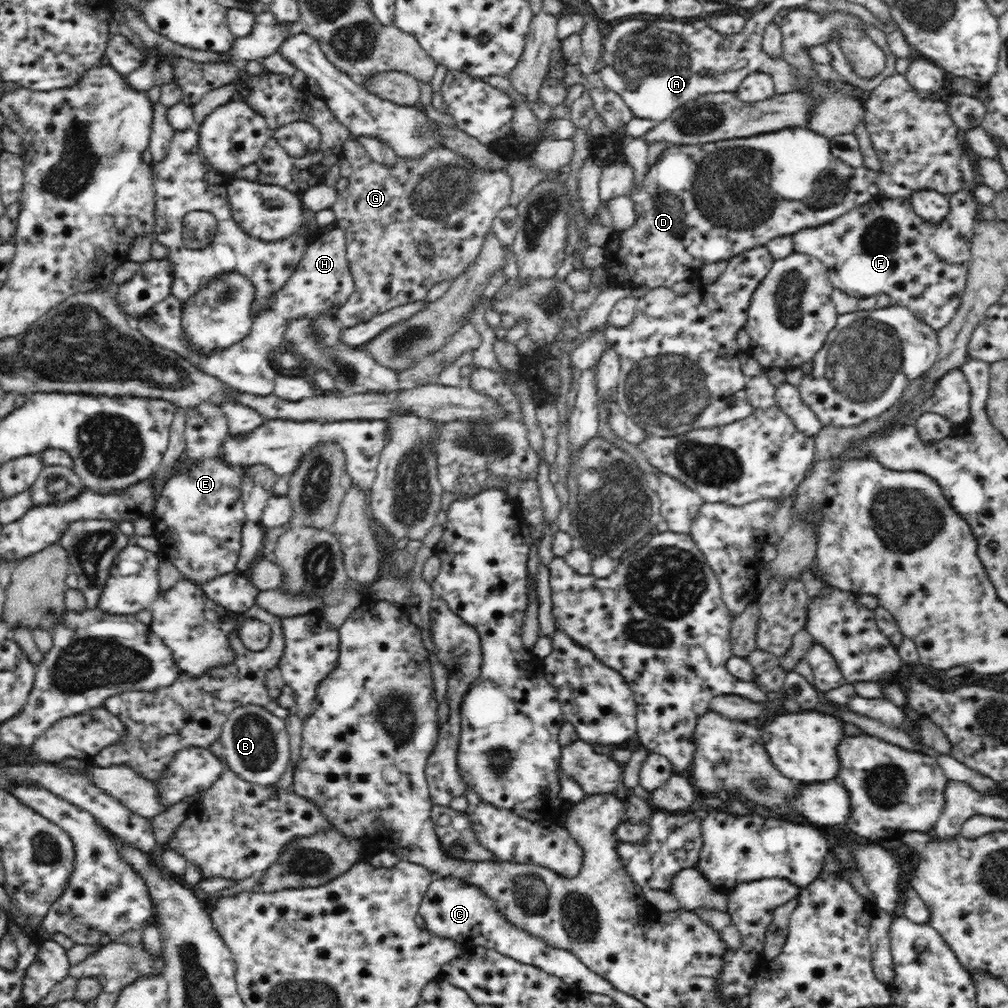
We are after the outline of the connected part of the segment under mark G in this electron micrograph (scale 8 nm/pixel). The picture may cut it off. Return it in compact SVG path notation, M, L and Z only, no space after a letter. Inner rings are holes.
M434 146L420 158L400 157L391 165L368 162L351 172L348 180L348 186L339 192L332 208L336 224L347 236L347 259L354 282L352 296L336 312L336 319L344 329L365 323L397 306L421 301L433 286L453 280L466 271L478 258L496 214L509 206L512 192L512 177L505 168L500 171L480 169L474 162L443 146ZM421 245L430 245L430 258L420 254Z

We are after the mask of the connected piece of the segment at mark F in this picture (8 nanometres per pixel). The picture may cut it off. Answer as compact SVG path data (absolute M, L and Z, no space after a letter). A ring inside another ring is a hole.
M962 188L952 194L950 205L950 211L944 220L930 223L914 212L909 198L877 197L845 212L826 226L800 229L793 236L793 247L796 252L814 257L828 268L834 289L859 299L862 296L868 298L886 294L892 298L892 305L907 308L917 319L938 332L952 320L964 296L971 257L971 240L979 219L980 205L973 191L968 188Z

